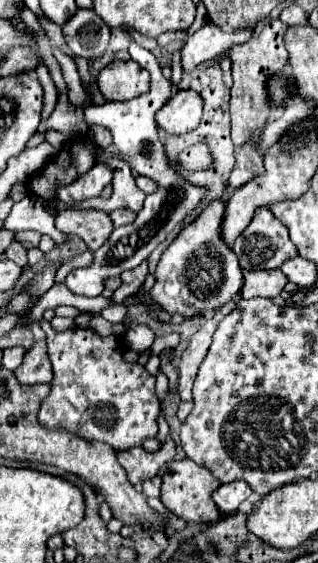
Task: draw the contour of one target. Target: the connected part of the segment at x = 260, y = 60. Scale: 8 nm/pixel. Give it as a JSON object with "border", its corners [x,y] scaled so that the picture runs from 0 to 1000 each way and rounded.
{"border":[[[846,36],[808,50],[802,64],[726,85],[726,110],[733,110],[733,153],[726,153],[726,249],[752,263],[777,245],[814,231],[846,206],[846,174],[840,174],[840,146],[852,139],[852,124],[890,124],[903,114],[903,85],[896,85],[896,60],[903,43],[877,36]]]}

